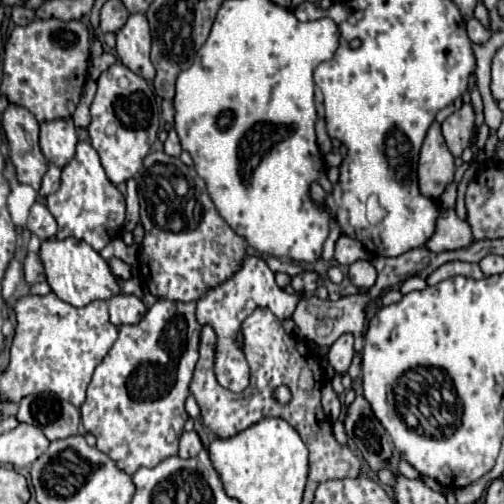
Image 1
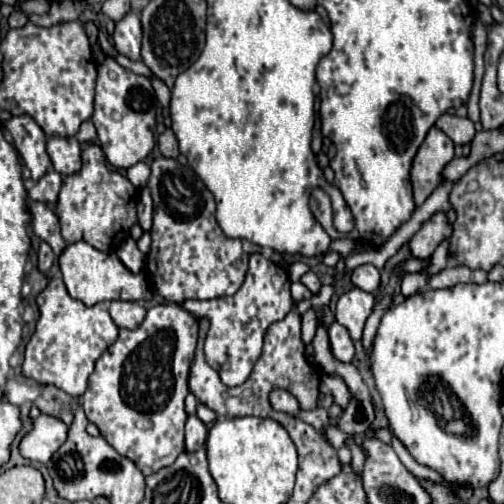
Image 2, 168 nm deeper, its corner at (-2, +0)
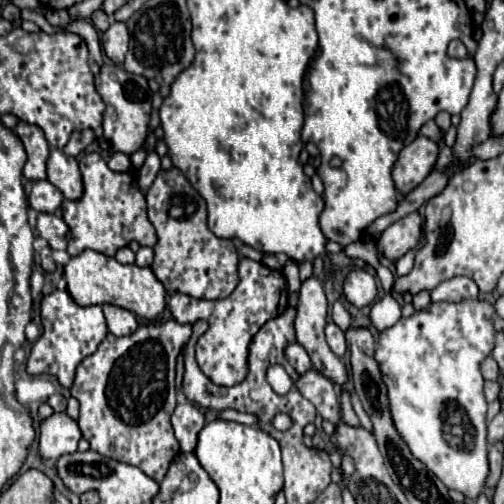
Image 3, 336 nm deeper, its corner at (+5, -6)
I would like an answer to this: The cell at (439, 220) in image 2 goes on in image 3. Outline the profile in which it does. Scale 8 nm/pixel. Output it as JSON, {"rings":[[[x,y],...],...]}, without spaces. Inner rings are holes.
{"rings":[[[408,213],[404,219],[392,223],[386,231],[376,239],[376,249],[380,257],[390,261],[400,259],[406,251],[416,247],[422,235],[422,217],[418,213]]]}

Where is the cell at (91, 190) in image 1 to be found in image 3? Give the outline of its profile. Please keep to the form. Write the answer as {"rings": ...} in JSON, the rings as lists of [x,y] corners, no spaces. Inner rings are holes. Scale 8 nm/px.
{"rings":[[[90,153],[80,161],[80,173],[84,179],[84,195],[78,201],[64,201],[62,203],[62,213],[64,213],[64,221],[68,223],[70,231],[72,231],[72,241],[68,243],[68,253],[72,257],[80,255],[84,249],[92,249],[92,251],[100,251],[104,255],[114,257],[116,251],[120,247],[126,247],[130,241],[138,241],[140,245],[146,247],[154,247],[156,245],[156,231],[152,227],[152,223],[146,217],[146,199],[138,187],[138,173],[134,171],[134,177],[130,173],[116,173],[112,171],[106,161],[102,159],[100,153]]]}

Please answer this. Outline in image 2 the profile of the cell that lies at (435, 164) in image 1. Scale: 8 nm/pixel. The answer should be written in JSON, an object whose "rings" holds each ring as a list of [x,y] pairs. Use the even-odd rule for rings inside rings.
{"rings":[[[429,129],[411,167],[411,183],[417,207],[423,205],[423,201],[443,183],[443,169],[447,167],[447,161],[455,157],[453,149],[453,141],[441,129]]]}

